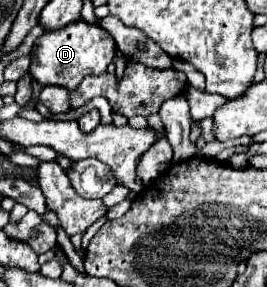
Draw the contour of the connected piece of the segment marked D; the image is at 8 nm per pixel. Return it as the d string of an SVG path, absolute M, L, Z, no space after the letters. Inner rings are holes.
M76 20L70 26L64 26L62 30L56 32L44 32L36 42L34 48L30 52L30 76L40 82L42 86L62 86L66 90L74 90L86 76L98 76L102 72L106 72L108 64L114 62L114 52L116 52L116 44L110 38L110 34L98 26L90 26L84 20Z

